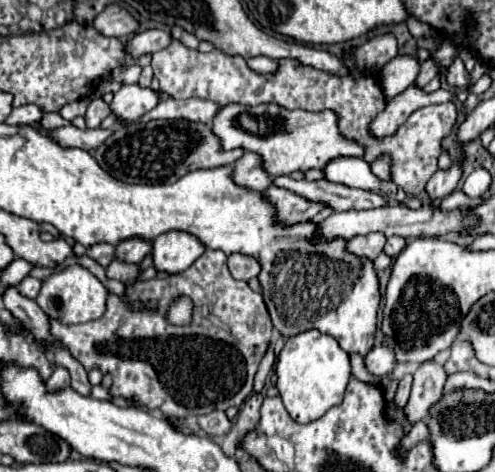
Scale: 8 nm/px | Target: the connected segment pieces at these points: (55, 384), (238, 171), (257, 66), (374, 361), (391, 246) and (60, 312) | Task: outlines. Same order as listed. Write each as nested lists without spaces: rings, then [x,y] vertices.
[[[54,368],[54,374],[48,378],[46,388],[48,392],[58,392],[62,388],[68,388],[70,380],[68,380],[68,370],[66,368]]]
[[[246,152],[240,160],[236,160],[232,176],[236,184],[248,186],[256,192],[264,192],[268,186],[272,186],[272,176],[262,168],[262,158],[256,152]]]
[[[254,56],[254,58],[248,58],[246,60],[248,66],[254,70],[254,72],[276,72],[276,62],[272,58],[266,58],[266,56]]]
[[[388,344],[374,346],[366,356],[366,368],[374,376],[388,376],[394,372],[396,366],[396,354]]]
[[[390,236],[390,238],[386,240],[384,252],[386,252],[390,258],[396,258],[404,246],[406,246],[406,238],[402,238],[402,236]]]
[[[72,264],[62,270],[52,272],[42,282],[42,288],[40,288],[40,294],[36,296],[36,302],[50,318],[60,320],[62,324],[82,324],[88,320],[98,320],[104,314],[106,296],[108,296],[108,290],[92,272],[88,272],[80,264]]]

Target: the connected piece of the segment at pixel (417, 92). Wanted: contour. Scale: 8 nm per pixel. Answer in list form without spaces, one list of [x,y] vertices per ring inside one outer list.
[[[410,84],[404,92],[400,92],[398,96],[394,96],[388,106],[376,116],[376,120],[372,122],[372,134],[374,136],[388,136],[392,132],[396,132],[396,128],[400,128],[400,124],[404,124],[404,120],[418,108],[422,106],[430,106],[430,104],[442,104],[442,102],[450,102],[454,98],[458,98],[461,102],[466,100],[466,90],[460,90],[457,94],[438,88],[436,92],[424,92],[424,88]]]

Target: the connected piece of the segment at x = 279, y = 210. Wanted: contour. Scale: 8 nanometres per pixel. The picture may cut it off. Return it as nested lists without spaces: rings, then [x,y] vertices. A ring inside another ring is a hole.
[[[272,186],[268,192],[264,192],[272,204],[276,204],[276,220],[280,224],[298,224],[312,220],[326,204],[320,200],[308,200],[304,196],[294,194],[292,190]]]

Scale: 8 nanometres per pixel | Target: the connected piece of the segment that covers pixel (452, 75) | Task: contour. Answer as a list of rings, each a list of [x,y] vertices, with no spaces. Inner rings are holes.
[[[456,58],[452,62],[452,66],[448,68],[448,76],[446,78],[448,78],[448,84],[456,86],[456,88],[466,88],[470,84],[470,74],[464,68],[464,62],[460,58]]]

